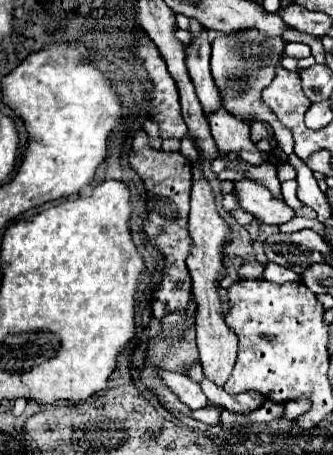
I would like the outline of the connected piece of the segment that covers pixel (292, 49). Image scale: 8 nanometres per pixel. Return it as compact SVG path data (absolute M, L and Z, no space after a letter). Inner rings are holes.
M286 43L284 57L294 57L294 59L310 57L310 47L304 45L304 43Z

